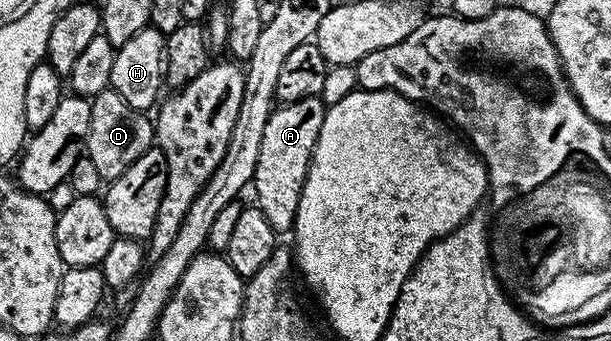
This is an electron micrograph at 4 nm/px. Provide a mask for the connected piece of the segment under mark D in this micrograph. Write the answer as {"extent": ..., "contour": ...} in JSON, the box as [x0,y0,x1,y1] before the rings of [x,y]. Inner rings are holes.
{"extent":[85,89,155,184],"contour":[[[105,89],[90,99],[90,103],[91,119],[85,154],[93,160],[104,183],[110,184],[122,176],[145,151],[152,149],[155,128],[152,119],[144,111],[134,110],[125,104],[116,90]]]}

